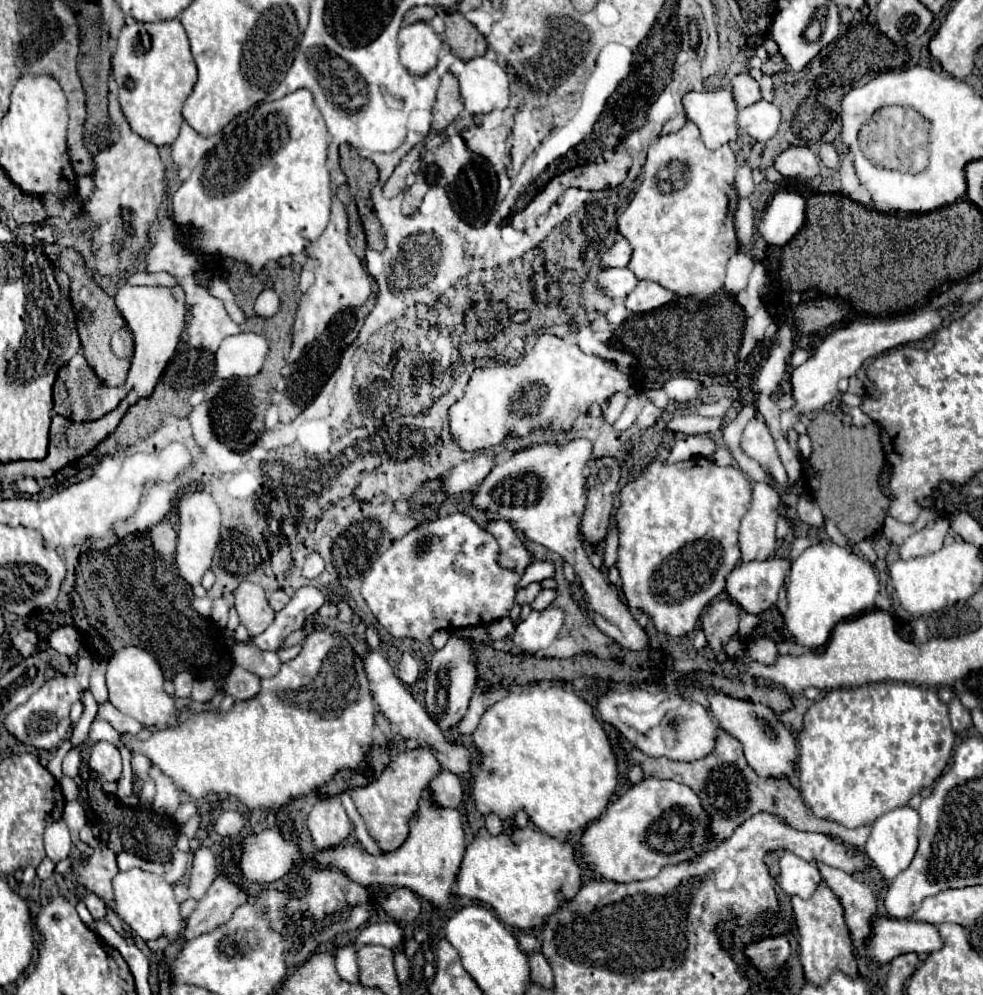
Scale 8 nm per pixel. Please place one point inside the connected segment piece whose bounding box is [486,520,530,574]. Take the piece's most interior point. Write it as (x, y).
(513, 556)

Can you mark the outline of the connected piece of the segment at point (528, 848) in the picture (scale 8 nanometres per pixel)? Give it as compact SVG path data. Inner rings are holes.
M530 824L526 828L518 826L504 828L500 834L490 834L486 828L480 828L474 840L466 848L462 868L458 872L456 894L460 898L470 898L488 904L496 912L496 916L508 926L530 930L542 926L546 918L558 912L566 902L570 902L570 898L574 898L574 894L578 894L582 886L584 886L584 872L580 864L574 860L574 846Z

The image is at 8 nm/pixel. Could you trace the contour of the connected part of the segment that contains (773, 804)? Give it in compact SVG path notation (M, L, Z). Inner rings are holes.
M718 730L718 742L716 748L710 756L696 760L696 762L674 762L668 758L652 758L648 754L642 754L640 750L632 750L632 758L636 764L642 766L646 776L656 776L656 778L670 778L682 784L688 784L702 800L702 806L708 810L708 814L712 816L712 834L716 838L730 838L734 834L734 830L746 822L748 818L752 818L758 812L768 812L768 814L778 814L778 818L782 818L782 822L790 822L790 826L794 826L796 830L808 830L808 832L824 832L836 838L842 838L844 842L862 848L866 844L866 838L870 834L870 826L862 826L862 828L844 828L836 822L826 822L816 818L810 808L802 802L800 792L788 782L788 780L774 780L774 778L760 778L746 762L744 752L740 742L726 734L724 730Z

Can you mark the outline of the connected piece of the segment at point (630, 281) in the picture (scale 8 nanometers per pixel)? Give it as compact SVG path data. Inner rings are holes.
M604 268L596 276L596 286L598 290L612 300L622 300L626 298L634 286L638 284L636 276L628 268Z

